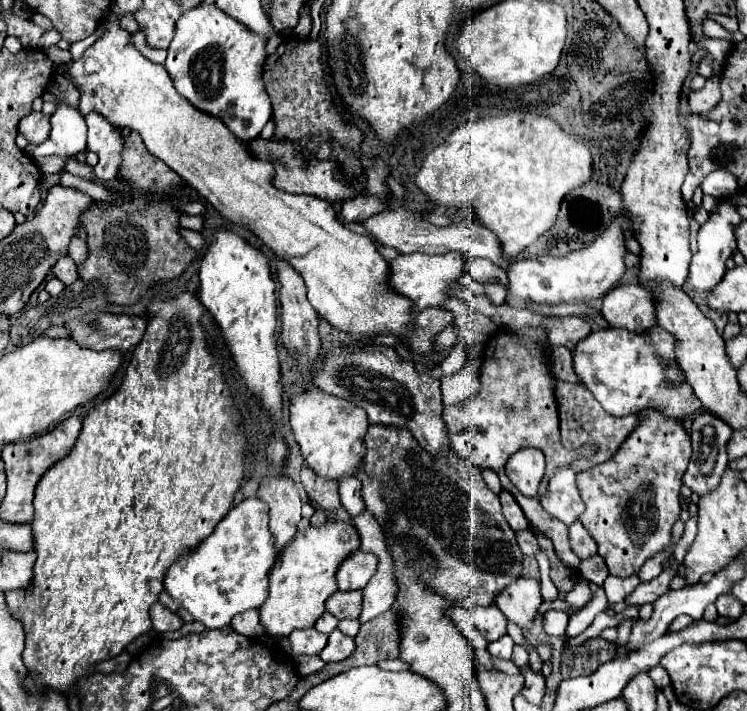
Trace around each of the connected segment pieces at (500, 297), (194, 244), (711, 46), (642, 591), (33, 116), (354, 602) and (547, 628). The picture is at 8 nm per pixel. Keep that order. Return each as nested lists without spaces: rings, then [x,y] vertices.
[[[498,283],[485,285],[485,293],[489,294],[489,298],[491,299],[491,303],[493,305],[501,305],[506,298],[506,289],[503,285]]]
[[[181,228],[181,236],[185,239],[185,242],[193,249],[197,251],[202,251],[205,247],[206,241],[202,238],[200,233],[190,230]]]
[[[699,39],[697,43],[695,43],[699,49],[705,49],[713,59],[717,59],[717,61],[725,61],[725,57],[729,55],[729,51],[731,51],[731,41],[727,41],[727,39]]]
[[[665,569],[659,577],[655,577],[649,583],[641,583],[631,595],[625,597],[625,603],[629,605],[643,605],[643,603],[653,603],[659,595],[663,595],[669,589],[671,579],[677,575],[675,569]]]
[[[31,111],[29,115],[25,115],[25,117],[19,121],[19,133],[23,133],[31,145],[43,143],[43,141],[49,137],[49,133],[51,133],[49,117],[47,117],[45,113],[35,113],[35,111]]]
[[[337,591],[327,599],[325,609],[337,619],[357,619],[361,615],[361,603],[363,591]]]
[[[548,610],[544,614],[544,631],[547,635],[562,637],[565,633],[569,616],[556,610]]]

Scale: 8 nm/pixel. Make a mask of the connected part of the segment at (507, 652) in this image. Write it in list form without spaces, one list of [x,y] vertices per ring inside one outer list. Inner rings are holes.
[[[503,635],[501,639],[489,643],[489,645],[487,645],[487,651],[489,651],[493,657],[499,657],[499,659],[511,659],[513,639],[511,639],[509,635]]]

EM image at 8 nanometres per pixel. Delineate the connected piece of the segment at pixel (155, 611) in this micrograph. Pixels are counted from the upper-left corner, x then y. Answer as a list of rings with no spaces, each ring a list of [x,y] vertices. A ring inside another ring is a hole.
[[[155,603],[151,607],[151,621],[153,621],[153,629],[157,633],[165,633],[165,631],[177,631],[183,627],[183,619],[169,611],[167,607],[163,607],[161,603]]]

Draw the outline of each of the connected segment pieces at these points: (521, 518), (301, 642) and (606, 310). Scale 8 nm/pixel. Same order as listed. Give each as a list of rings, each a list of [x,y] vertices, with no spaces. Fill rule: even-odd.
[[[501,491],[499,493],[499,499],[501,499],[501,505],[503,505],[503,511],[505,511],[505,519],[509,519],[509,525],[513,527],[513,531],[521,531],[521,529],[527,529],[529,523],[519,507],[519,503],[515,501],[515,497],[509,493],[509,491]]]
[[[315,627],[297,629],[289,635],[291,653],[297,655],[319,655],[327,645],[327,635],[321,635]]]
[[[617,285],[611,289],[603,299],[601,313],[611,327],[623,327],[635,333],[657,323],[651,293],[641,285]]]

